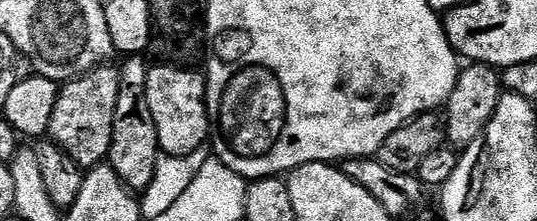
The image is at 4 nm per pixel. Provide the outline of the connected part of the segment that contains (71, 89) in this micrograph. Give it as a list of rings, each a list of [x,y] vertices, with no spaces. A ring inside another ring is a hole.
[[[99,67],[65,82],[58,91],[56,111],[52,111],[49,140],[56,142],[84,171],[103,164],[110,155],[119,75],[117,68],[110,68]]]

